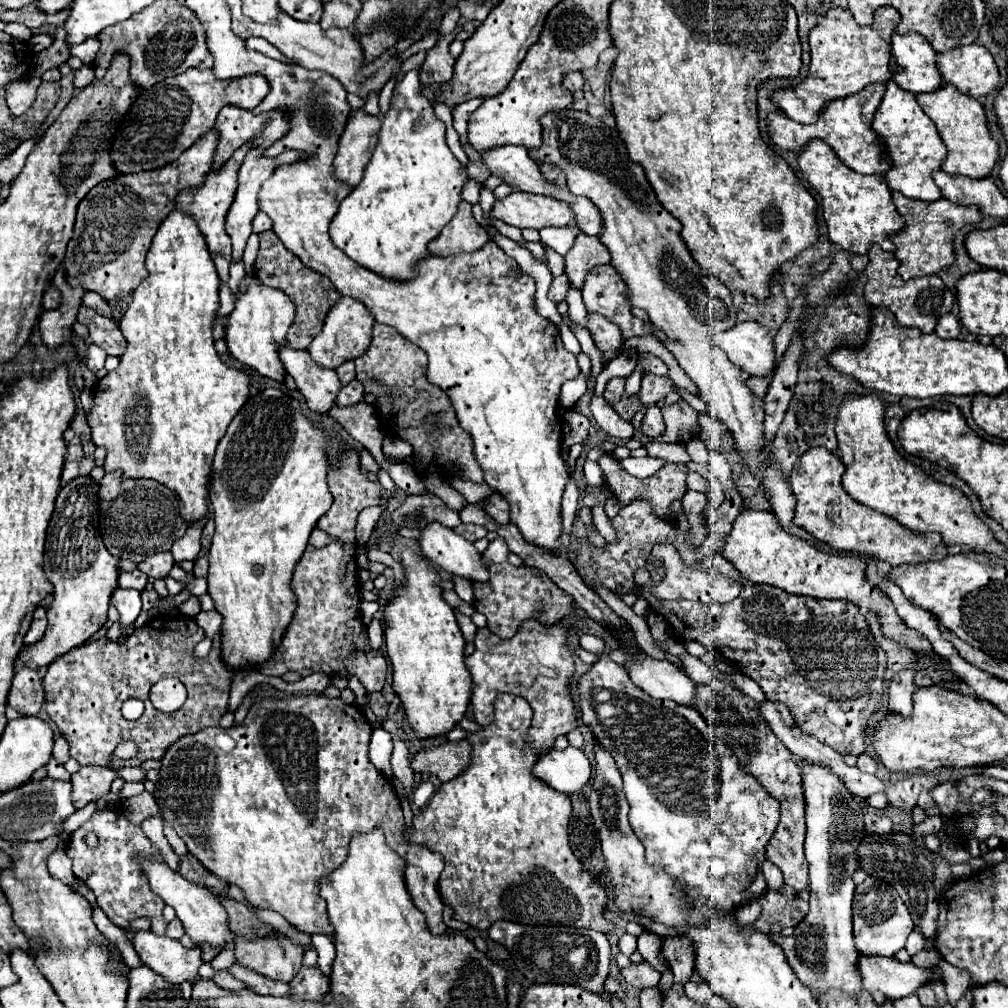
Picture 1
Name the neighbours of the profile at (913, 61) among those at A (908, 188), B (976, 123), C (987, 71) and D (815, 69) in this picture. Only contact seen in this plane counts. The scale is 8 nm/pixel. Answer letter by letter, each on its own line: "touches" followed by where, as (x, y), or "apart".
A: touches (901, 87)
B: touches (930, 91)
C: touches (938, 69)
D: touches (889, 49)

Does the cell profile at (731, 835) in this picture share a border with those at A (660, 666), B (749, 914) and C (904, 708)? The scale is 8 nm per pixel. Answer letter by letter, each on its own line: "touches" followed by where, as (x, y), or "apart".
A: touches (654, 697)
B: touches (744, 903)
C: apart

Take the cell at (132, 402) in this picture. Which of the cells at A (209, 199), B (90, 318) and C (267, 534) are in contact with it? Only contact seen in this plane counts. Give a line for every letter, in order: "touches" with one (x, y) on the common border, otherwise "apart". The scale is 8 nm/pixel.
A: touches (204, 238)
B: touches (123, 337)
C: touches (217, 446)

